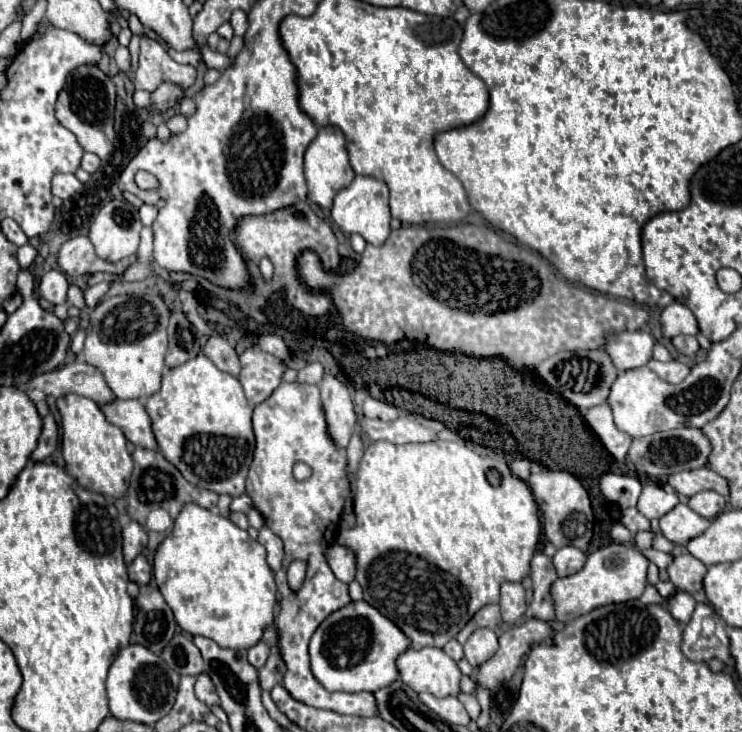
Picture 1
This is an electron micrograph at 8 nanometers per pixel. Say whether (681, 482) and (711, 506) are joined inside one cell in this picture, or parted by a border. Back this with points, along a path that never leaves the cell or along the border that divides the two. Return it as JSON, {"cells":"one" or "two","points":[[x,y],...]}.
{"cells":"two","points":[[687,500],[689,497],[693,497],[693,495],[696,495],[697,493],[706,490],[716,491],[717,493],[723,495],[723,497],[729,499]]}

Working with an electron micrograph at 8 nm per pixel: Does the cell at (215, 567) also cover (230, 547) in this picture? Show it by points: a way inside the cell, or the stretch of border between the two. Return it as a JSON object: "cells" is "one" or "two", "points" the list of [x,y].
{"cells":"one","points":[[224,558]]}

